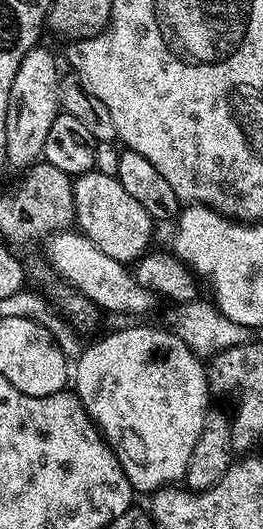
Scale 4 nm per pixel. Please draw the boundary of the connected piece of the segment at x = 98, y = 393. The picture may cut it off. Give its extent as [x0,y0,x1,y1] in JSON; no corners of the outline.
[72,326,212,494]

